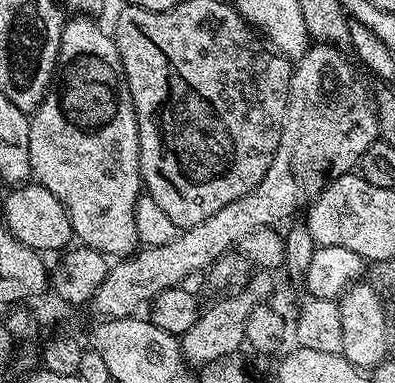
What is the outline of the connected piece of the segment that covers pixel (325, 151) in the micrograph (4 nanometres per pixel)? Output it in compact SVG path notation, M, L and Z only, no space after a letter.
M317 43L296 60L279 145L267 173L263 173L263 181L239 201L223 205L207 221L184 228L167 245L145 245L128 257L118 258L93 298L91 310L97 317L106 320L136 316L140 307L142 310L159 293L182 286L189 281L185 279L200 271L208 272L216 259L228 255L251 233L264 227L276 228L281 225L277 223L291 218L301 205L308 175L320 171L330 171L333 177L347 175L360 164L363 153L379 139L377 108L370 88L365 88L357 76L354 60L345 54L330 44Z

